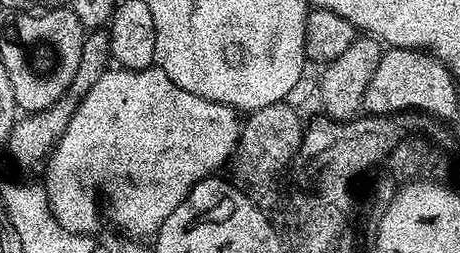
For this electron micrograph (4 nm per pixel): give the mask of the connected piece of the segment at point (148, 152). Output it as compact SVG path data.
M155 65L146 67L143 71L128 71L126 69L108 69L89 89L87 96L79 102L78 109L73 113L65 133L58 141L55 142L55 150L51 152L46 164L47 179L45 186L48 193L48 201L51 203L53 217L57 219L70 233L83 236L94 236L95 230L99 227L99 191L108 199L107 211L111 214L111 219L123 231L128 231L131 237L148 237L154 236L160 229L161 225L185 201L187 194L193 190L203 179L210 179L216 174L215 171L219 166L226 164L230 160L231 153L235 149L235 142L239 139L239 128L241 126L240 116L234 107L227 104L219 104L217 101L206 100L205 97L194 96L193 93L186 92L185 89L178 88L166 76L166 73L159 70Z

